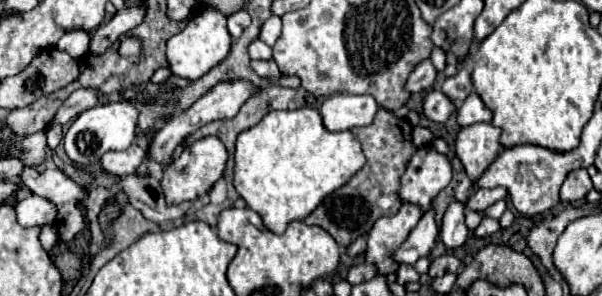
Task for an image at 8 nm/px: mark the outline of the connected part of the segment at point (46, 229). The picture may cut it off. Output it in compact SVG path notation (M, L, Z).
M43 225L39 241L47 251L51 251L51 247L57 243L57 229L53 225Z

